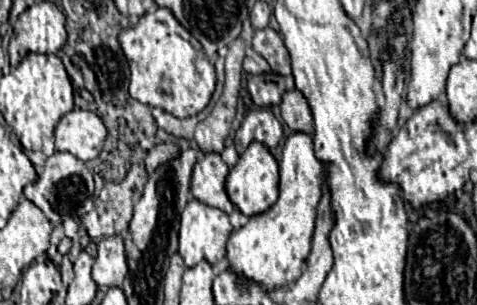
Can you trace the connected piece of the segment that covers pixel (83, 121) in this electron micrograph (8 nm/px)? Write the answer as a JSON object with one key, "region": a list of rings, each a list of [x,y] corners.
{"region":[[[75,108],[57,124],[55,148],[59,152],[71,152],[79,160],[87,162],[99,156],[105,136],[107,130],[97,114]]]}

